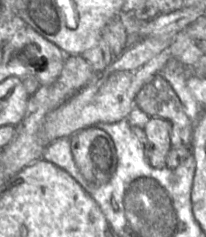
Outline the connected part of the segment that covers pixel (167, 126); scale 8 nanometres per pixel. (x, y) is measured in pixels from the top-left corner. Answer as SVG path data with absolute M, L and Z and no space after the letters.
M150 117L143 131L147 137L145 156L156 168L166 167L166 157L171 149L171 124L159 117Z

